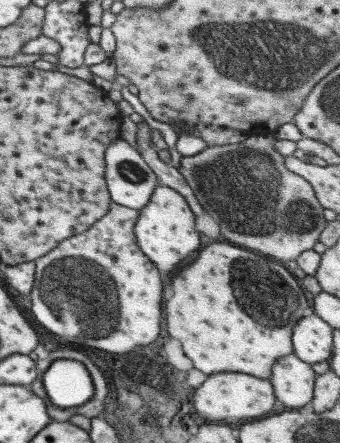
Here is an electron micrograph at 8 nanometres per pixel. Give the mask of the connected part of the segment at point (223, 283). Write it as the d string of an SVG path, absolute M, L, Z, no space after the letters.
M224 241L199 249L195 261L171 277L171 289L173 293L163 305L167 335L181 343L185 357L205 375L235 371L265 379L271 375L273 363L292 352L292 327L303 317L305 307L311 305L310 297L297 278L279 269L274 259Z

